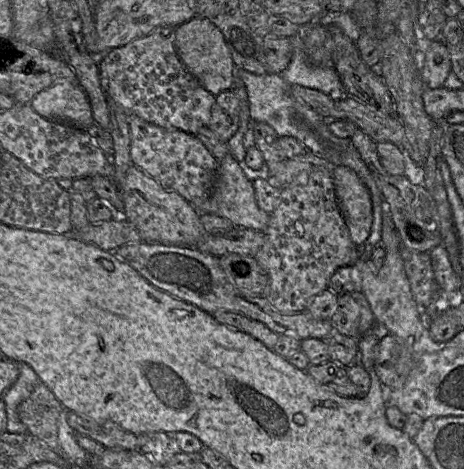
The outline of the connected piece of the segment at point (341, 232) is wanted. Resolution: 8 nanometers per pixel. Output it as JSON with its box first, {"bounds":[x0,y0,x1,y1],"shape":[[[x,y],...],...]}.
{"bounds":[254,168,359,315],"shape":[[[333,168],[313,172],[306,185],[281,190],[279,203],[265,231],[265,243],[254,257],[268,276],[264,298],[279,313],[293,315],[307,310],[312,299],[327,290],[332,275],[341,267],[352,265],[359,258],[359,249],[350,238],[349,230],[337,205]]]}

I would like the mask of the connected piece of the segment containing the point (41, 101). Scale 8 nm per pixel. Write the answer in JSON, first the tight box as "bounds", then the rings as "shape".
{"bounds":[30,81,94,130],"shape":[[[57,81],[38,93],[30,106],[48,120],[61,121],[83,130],[94,124],[91,105],[78,82]]]}

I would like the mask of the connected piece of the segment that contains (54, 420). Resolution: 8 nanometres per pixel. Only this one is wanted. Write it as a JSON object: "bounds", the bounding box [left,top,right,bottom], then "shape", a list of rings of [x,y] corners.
{"bounds":[17,381,63,453],"shape":[[[39,381],[31,393],[17,407],[27,432],[43,441],[57,453],[58,418],[63,406],[47,386]]]}

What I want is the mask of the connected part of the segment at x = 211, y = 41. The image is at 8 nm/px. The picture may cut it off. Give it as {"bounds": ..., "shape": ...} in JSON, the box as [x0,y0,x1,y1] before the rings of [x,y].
{"bounds":[175,16,236,96],"shape":[[[195,16],[176,27],[175,49],[186,70],[213,96],[230,90],[236,67],[222,32],[210,20]]]}

